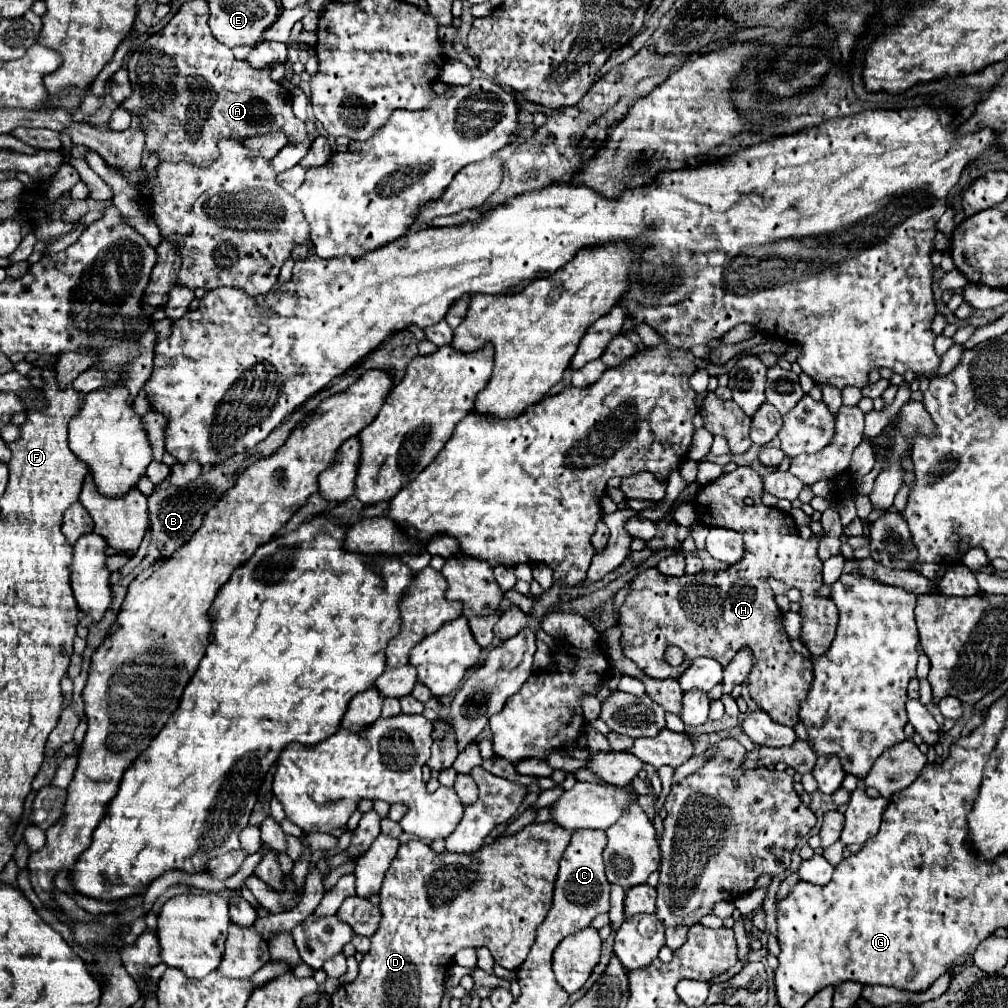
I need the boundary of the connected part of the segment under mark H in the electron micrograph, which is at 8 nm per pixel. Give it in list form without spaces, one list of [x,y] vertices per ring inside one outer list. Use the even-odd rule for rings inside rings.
[[[745,466],[723,474],[719,480],[697,490],[693,506],[699,524],[741,532],[745,538],[745,556],[737,566],[731,566],[725,572],[699,572],[675,578],[663,576],[655,568],[641,570],[631,580],[631,590],[619,610],[619,628],[623,632],[621,646],[625,656],[629,656],[647,676],[659,680],[679,678],[699,656],[715,658],[721,666],[727,666],[739,650],[749,648],[753,652],[751,680],[747,682],[751,700],[775,722],[793,728],[797,724],[797,702],[805,698],[805,690],[813,680],[813,666],[809,658],[789,646],[781,624],[783,614],[775,604],[767,580],[777,578],[800,590],[801,640],[813,656],[829,650],[837,630],[837,608],[831,598],[817,596],[817,588],[823,584],[817,538],[803,540],[793,518],[777,508],[763,506],[761,494],[761,476]],[[747,496],[755,500],[753,506],[745,506],[743,500]],[[669,644],[675,644],[685,652],[685,662],[677,668],[671,668],[663,658]]]

